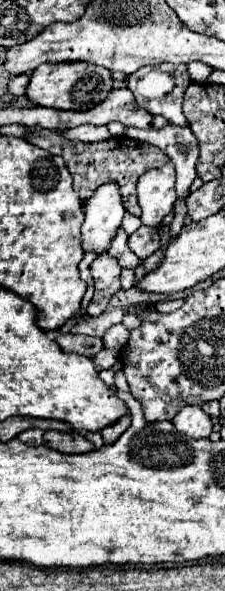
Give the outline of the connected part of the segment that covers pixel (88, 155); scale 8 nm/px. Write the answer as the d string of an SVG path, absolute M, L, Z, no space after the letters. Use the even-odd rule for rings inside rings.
M30 127L26 131L24 139L28 143L38 145L38 147L50 151L52 155L60 155L64 159L66 169L70 169L70 173L74 177L74 191L78 193L82 203L86 203L102 183L112 181L120 187L124 209L128 213L132 213L134 217L140 215L140 205L138 205L138 199L136 199L138 177L142 173L146 173L148 169L166 165L166 153L162 153L158 147L142 143L142 141L134 141L134 139L128 139L128 137L110 137L106 141L98 141L98 143L82 143L82 141L66 139L58 131L46 131L46 129Z

